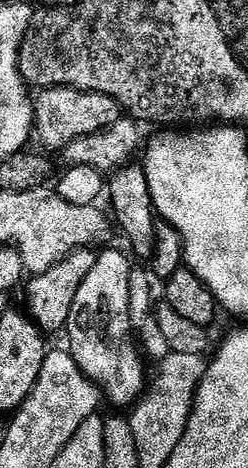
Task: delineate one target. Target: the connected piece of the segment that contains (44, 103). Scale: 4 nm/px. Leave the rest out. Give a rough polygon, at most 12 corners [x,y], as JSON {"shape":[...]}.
{"shape":[[72,87],[34,96],[34,138],[62,152],[109,129],[119,102]]}

